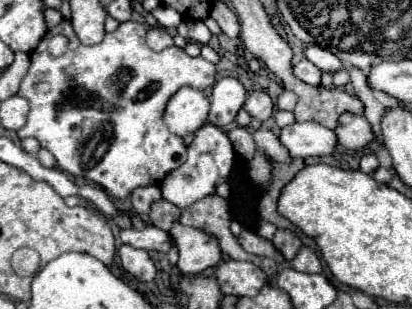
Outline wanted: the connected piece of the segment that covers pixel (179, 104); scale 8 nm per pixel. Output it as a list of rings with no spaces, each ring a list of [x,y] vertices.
[[[183,87],[169,99],[163,119],[171,133],[185,137],[205,125],[207,113],[209,113],[209,99],[203,95],[203,91]]]

